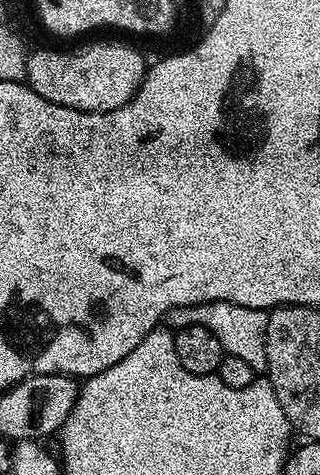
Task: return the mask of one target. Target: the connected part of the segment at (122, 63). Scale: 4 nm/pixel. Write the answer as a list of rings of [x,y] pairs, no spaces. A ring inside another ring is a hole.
[[[94,42],[75,54],[31,49],[26,59],[25,81],[37,94],[44,96],[44,100],[91,114],[119,110],[128,104],[140,88],[147,69],[148,62],[142,59],[140,51],[122,42]]]

